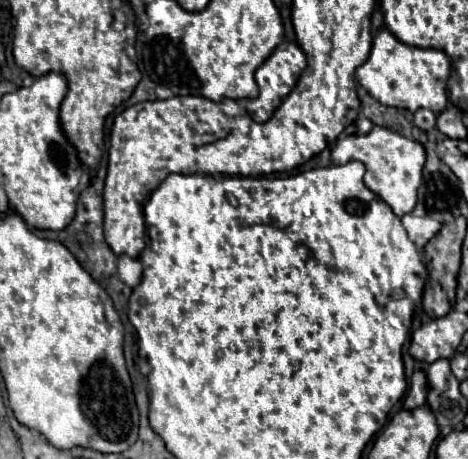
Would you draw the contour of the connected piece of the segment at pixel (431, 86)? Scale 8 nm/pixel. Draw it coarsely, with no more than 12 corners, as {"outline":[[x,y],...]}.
{"outline":[[373,38],[357,82],[381,104],[437,114],[451,60],[407,46]]}

